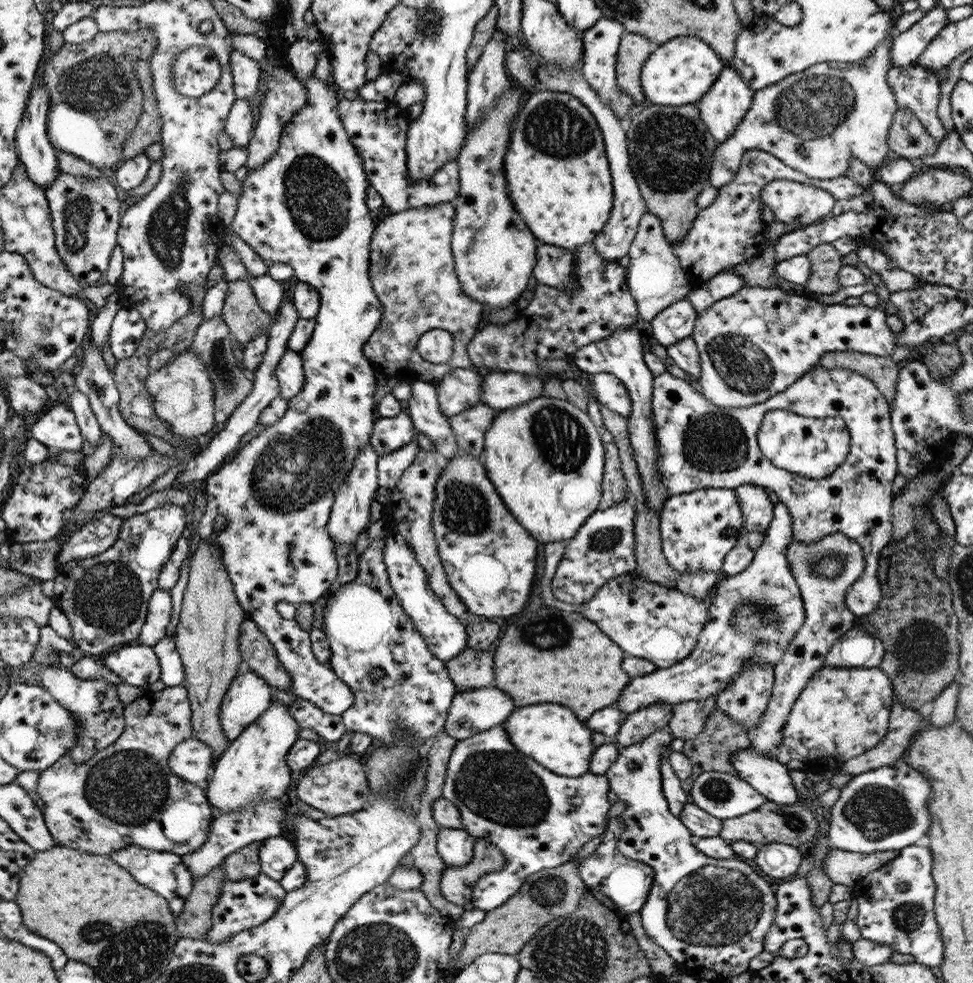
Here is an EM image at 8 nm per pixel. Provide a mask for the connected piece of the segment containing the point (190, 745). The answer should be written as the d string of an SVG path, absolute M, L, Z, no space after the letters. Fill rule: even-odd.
M196 738L181 742L169 756L173 772L185 781L203 785L213 770L213 750Z

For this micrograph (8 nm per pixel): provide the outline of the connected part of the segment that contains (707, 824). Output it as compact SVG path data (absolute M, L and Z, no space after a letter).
M687 802L680 812L679 819L688 827L695 840L719 836L721 834L722 821L692 802Z

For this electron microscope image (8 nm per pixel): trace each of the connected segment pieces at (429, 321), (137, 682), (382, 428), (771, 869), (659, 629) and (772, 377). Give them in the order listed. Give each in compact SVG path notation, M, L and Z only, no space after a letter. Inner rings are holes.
M445 202L439 206L409 208L402 212L390 213L378 219L379 226L376 227L375 235L372 237L371 279L376 294L384 303L385 311L378 330L367 340L364 352L382 375L393 377L406 386L416 380L424 382L442 380L452 368L475 369L470 362L466 346L471 342L475 332L478 332L482 320L482 303L475 301L463 291L455 271L451 247L455 212L454 205ZM435 328L454 334L453 355L446 365L427 363L416 349L420 337Z
M147 645L122 646L108 655L104 664L126 684L146 689L162 675L162 665L155 649Z
M402 412L392 418L380 417L370 444L376 452L383 455L410 444L414 436L415 429L412 419L406 412Z
M780 843L760 845L754 858L758 869L775 880L783 880L795 875L801 861L802 854L798 847Z
M566 542L546 543L544 546L544 576L540 580L540 592L548 606L584 614L592 620L608 638L612 638L616 645L627 656L645 658L657 667L668 668L684 660L690 651L697 645L699 634L708 622L711 597L696 598L686 596L676 587L666 588L655 582L646 582L635 572L620 575L609 580L592 600L584 604L570 604L558 600L551 589L551 580L558 568L560 559L563 559Z
M744 286L732 296L717 300L704 312L698 312L692 338L700 355L700 388L716 407L752 407L787 390L800 380L825 352L856 351L890 357L897 346L896 332L886 323L887 313L879 307L842 303L823 304L810 296L787 293L780 288Z

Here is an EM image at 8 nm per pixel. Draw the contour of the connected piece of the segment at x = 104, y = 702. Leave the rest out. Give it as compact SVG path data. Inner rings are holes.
M45 666L36 676L41 678L42 686L77 720L79 739L76 741L77 745L74 745L70 752L76 764L85 763L98 751L110 747L126 730L126 705L118 699L116 685L104 677L82 680L71 670L60 666Z

